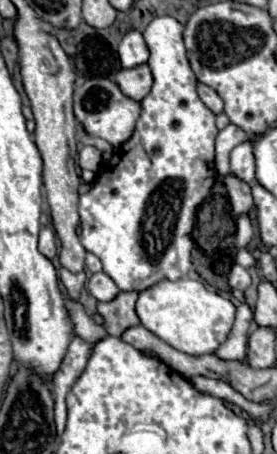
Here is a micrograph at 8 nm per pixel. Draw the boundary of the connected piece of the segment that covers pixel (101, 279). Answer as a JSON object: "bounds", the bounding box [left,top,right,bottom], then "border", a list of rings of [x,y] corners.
{"bounds":[87,272,119,302],"border":[[[105,272],[93,274],[87,282],[87,288],[99,302],[109,302],[111,298],[115,298],[115,294],[119,294],[119,288],[115,286],[115,282]]]}

